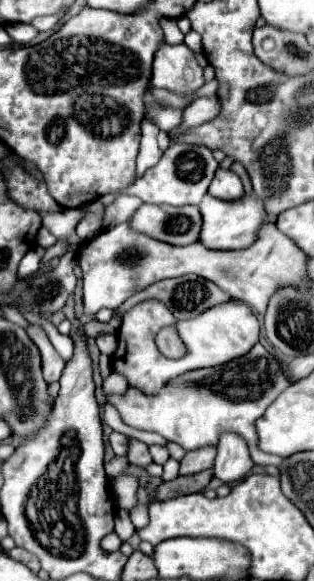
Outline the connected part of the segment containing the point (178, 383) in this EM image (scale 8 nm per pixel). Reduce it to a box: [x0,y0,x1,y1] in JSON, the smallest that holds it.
[107,344,289,466]

